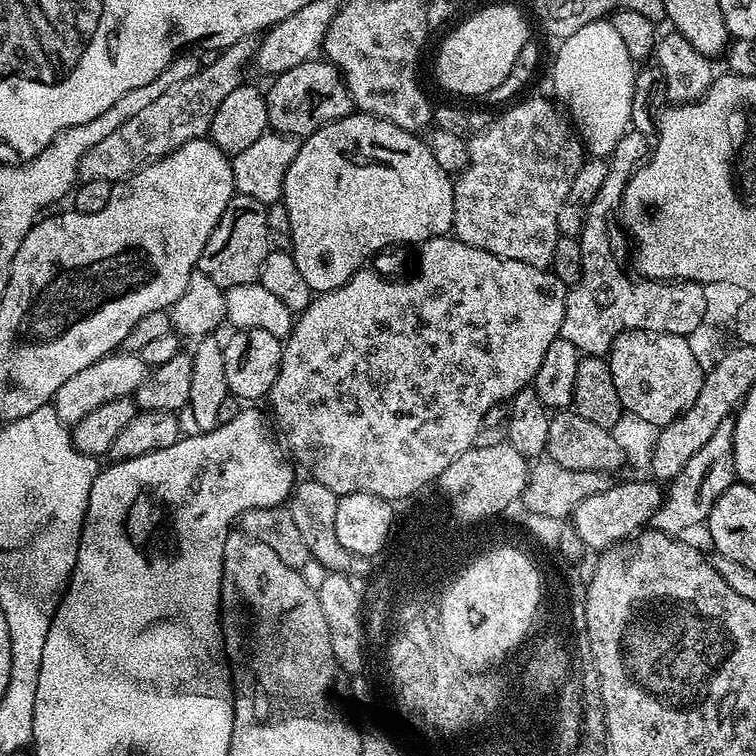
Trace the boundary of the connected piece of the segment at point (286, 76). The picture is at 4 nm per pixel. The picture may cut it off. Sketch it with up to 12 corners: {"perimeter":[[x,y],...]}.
{"perimeter":[[313,58],[266,88],[277,133],[307,138],[353,115],[340,72]]}

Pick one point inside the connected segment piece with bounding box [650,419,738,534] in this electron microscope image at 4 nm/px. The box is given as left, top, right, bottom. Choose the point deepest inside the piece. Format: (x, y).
(689, 497)

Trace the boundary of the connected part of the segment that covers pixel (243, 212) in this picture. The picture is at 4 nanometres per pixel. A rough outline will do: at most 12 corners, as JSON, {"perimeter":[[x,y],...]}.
{"perimeter":[[233,195],[198,270],[222,289],[255,284],[267,211]]}

